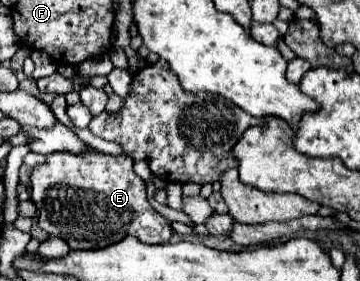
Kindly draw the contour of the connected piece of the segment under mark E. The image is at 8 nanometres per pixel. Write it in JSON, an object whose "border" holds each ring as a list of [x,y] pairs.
{"border":[[[91,150],[81,156],[73,156],[67,152],[49,154],[43,166],[33,168],[31,172],[31,200],[37,204],[37,220],[39,228],[43,228],[49,236],[63,238],[73,250],[93,250],[115,244],[125,236],[135,236],[145,244],[163,244],[173,236],[171,224],[165,216],[157,214],[147,200],[147,184],[133,172],[133,158],[127,154],[111,156],[97,150]]]}

